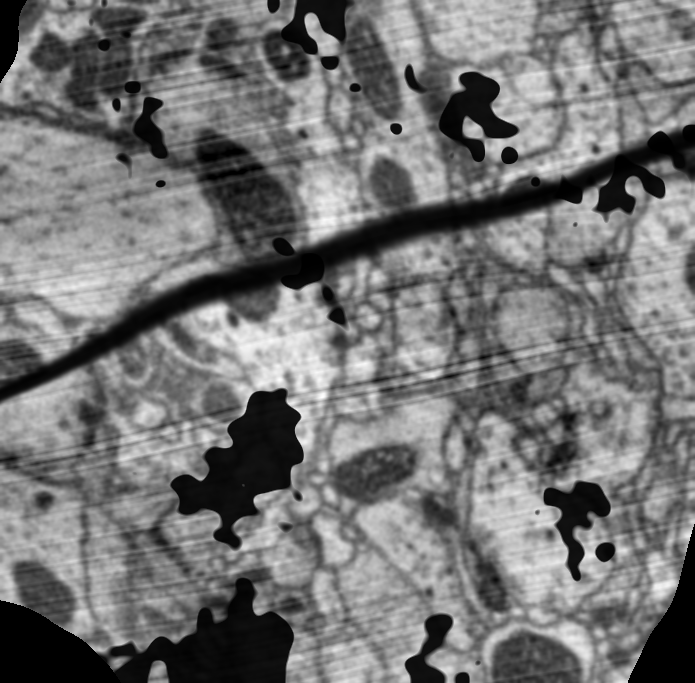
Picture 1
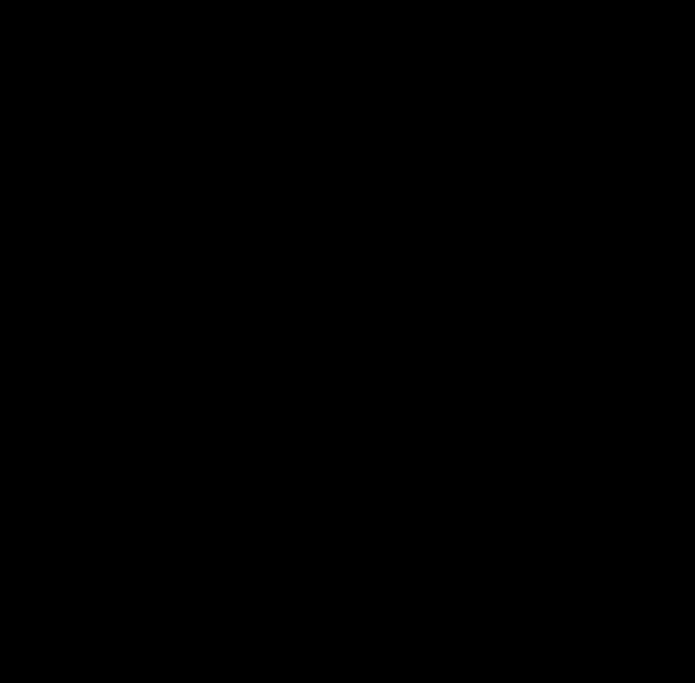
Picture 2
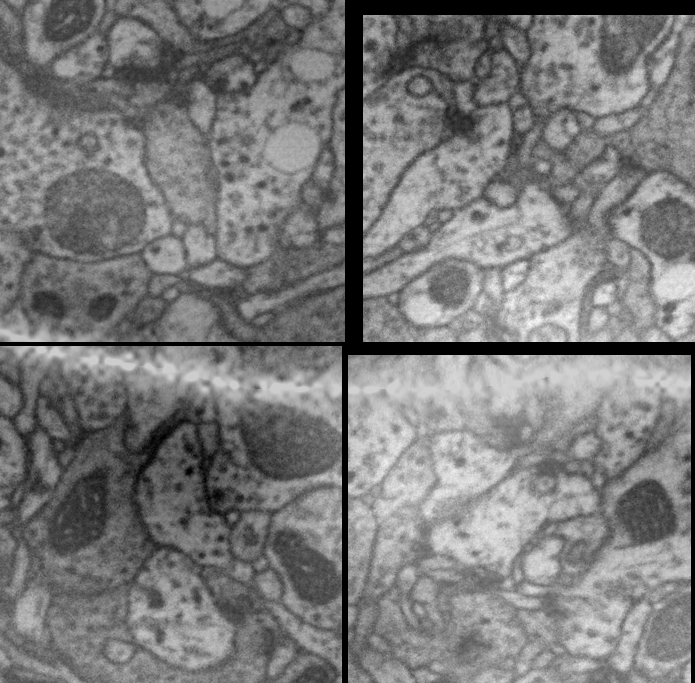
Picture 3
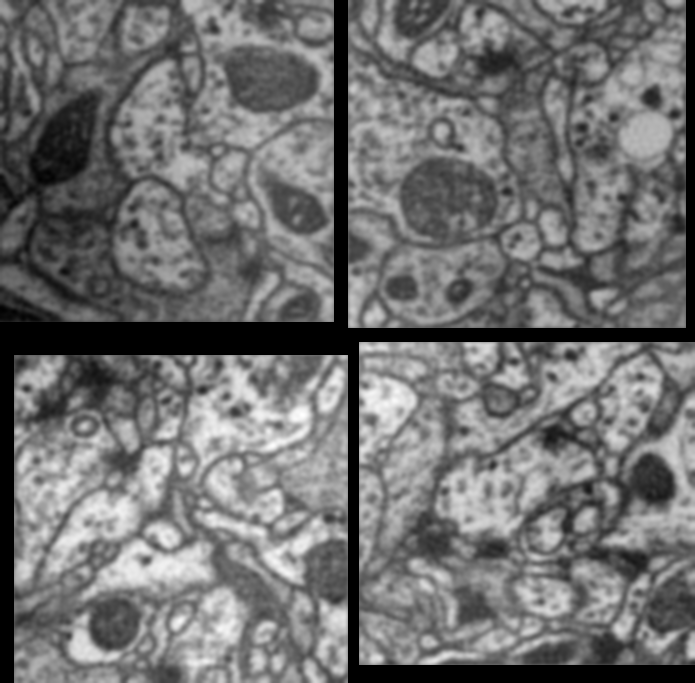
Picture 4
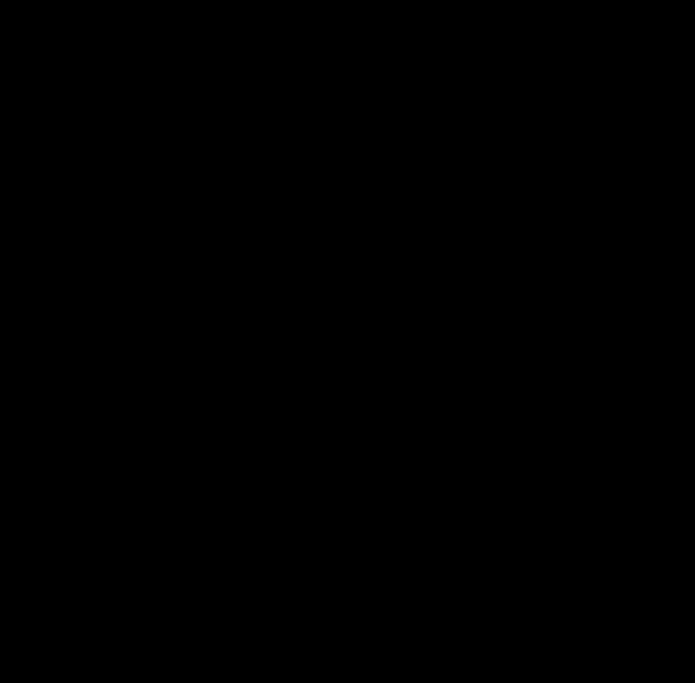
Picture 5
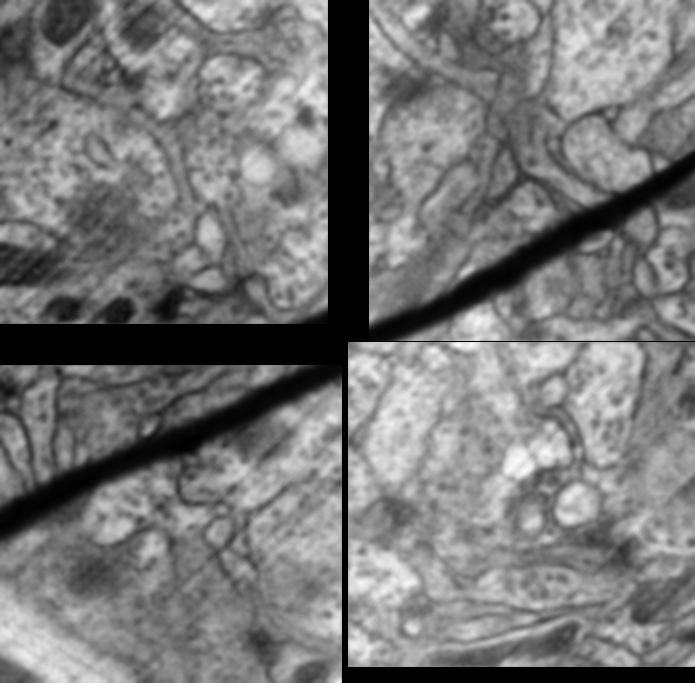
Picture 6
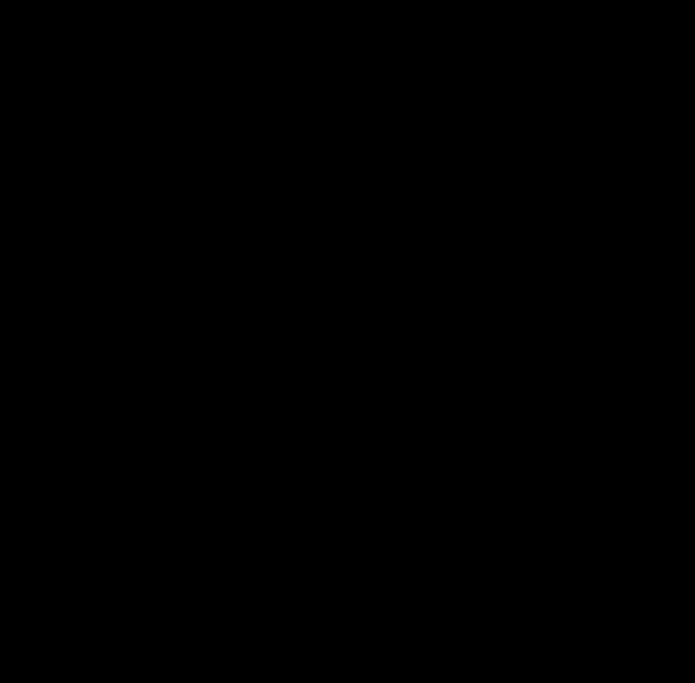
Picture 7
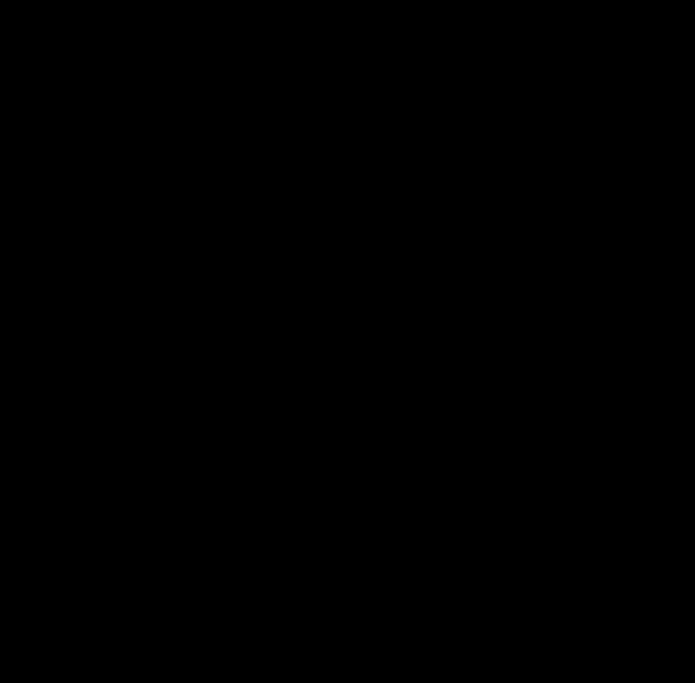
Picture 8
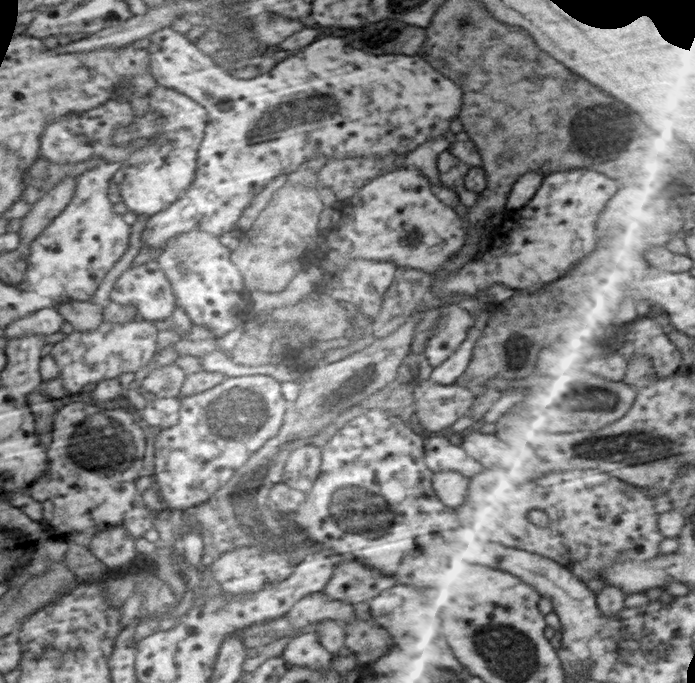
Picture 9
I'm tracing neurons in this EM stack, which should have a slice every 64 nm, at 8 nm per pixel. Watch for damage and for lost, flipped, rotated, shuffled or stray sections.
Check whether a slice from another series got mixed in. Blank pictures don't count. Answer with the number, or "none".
1

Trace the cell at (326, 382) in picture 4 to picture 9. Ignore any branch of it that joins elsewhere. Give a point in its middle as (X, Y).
(3, 655)

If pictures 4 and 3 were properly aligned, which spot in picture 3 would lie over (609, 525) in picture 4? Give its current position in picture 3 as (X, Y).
(605, 557)

